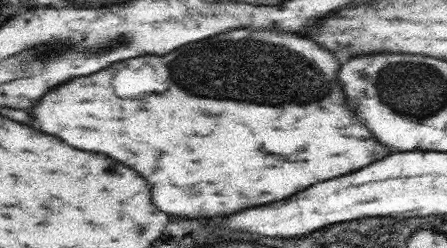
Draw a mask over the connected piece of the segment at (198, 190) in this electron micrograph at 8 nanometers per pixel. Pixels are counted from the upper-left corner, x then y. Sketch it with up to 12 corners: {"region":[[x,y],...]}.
{"region":[[291,32],[123,60],[33,108],[173,216],[391,154]]}

